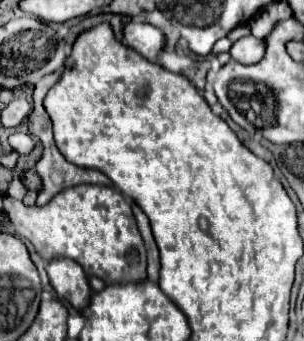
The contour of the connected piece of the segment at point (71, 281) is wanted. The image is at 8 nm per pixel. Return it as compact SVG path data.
M53 258L47 262L47 274L55 292L69 300L77 310L87 306L91 288L83 268L71 258Z

